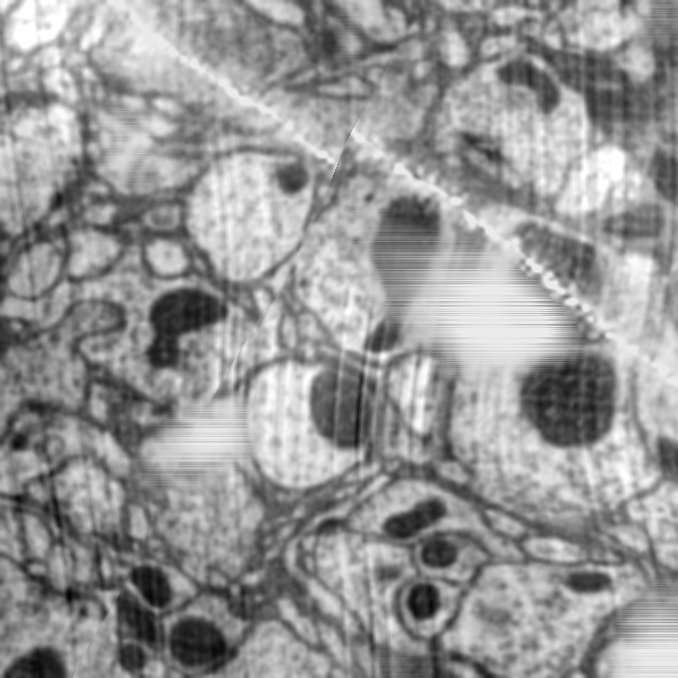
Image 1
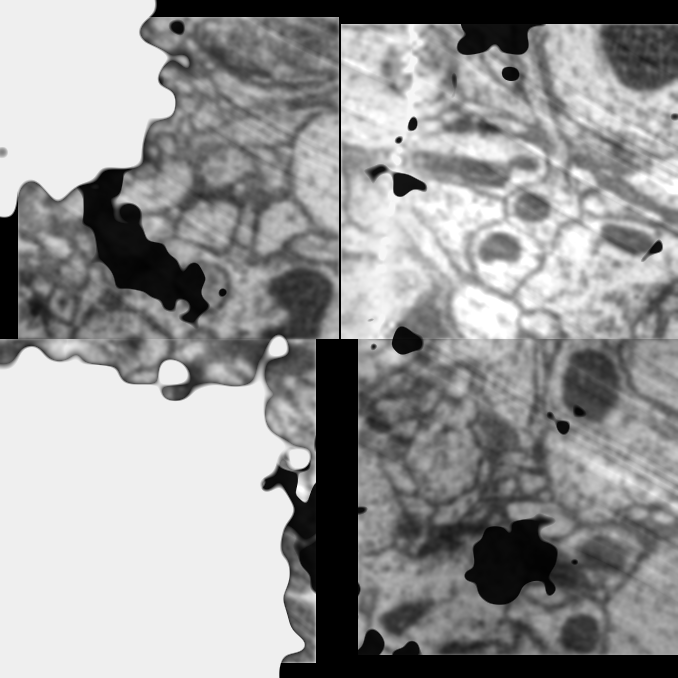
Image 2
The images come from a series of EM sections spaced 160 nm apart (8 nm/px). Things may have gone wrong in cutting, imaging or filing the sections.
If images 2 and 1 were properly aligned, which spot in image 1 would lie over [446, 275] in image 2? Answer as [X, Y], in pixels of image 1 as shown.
[348, 633]

